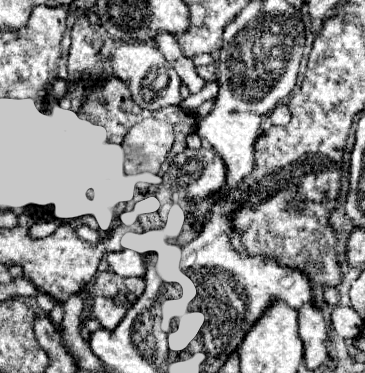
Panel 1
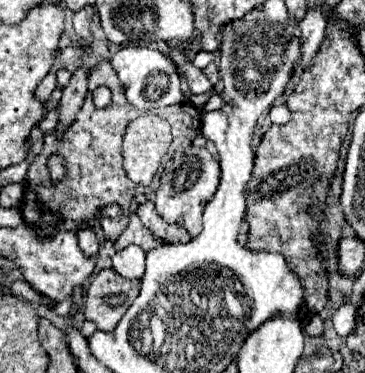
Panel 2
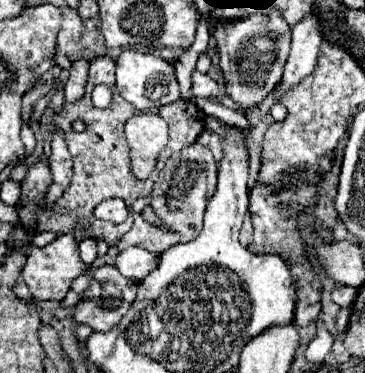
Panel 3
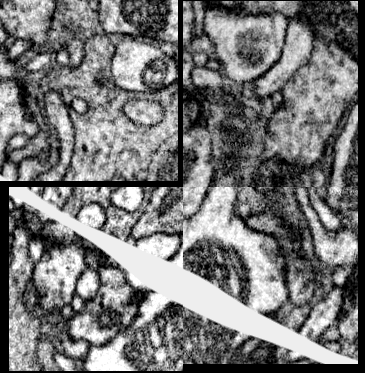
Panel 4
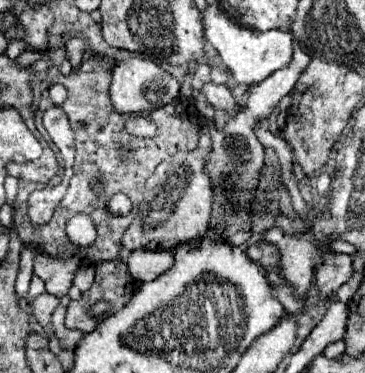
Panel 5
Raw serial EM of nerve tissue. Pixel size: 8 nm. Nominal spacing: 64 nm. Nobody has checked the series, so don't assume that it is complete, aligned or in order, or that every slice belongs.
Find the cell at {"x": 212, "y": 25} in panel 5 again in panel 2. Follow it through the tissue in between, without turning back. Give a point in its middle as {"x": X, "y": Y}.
{"x": 200, "y": 300}

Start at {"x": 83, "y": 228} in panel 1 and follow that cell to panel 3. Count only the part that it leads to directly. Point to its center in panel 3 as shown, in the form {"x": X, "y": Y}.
{"x": 88, "y": 247}

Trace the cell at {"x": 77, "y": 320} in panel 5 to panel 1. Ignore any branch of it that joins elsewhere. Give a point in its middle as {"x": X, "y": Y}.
{"x": 112, "y": 297}

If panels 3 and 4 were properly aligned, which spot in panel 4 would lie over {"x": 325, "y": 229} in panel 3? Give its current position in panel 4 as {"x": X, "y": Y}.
{"x": 322, "y": 209}

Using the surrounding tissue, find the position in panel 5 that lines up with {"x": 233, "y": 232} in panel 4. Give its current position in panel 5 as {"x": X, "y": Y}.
{"x": 234, "y": 258}

